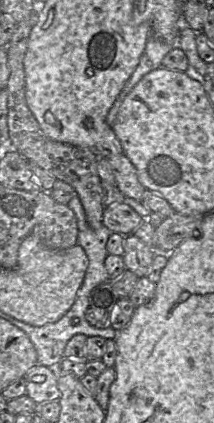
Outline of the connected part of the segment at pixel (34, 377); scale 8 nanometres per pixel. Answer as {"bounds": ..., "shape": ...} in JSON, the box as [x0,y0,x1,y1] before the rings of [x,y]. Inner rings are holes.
{"bounds":[24,365,59,404],"shape":[[[35,365],[24,375],[26,395],[36,404],[59,401],[57,377],[47,366]]]}

